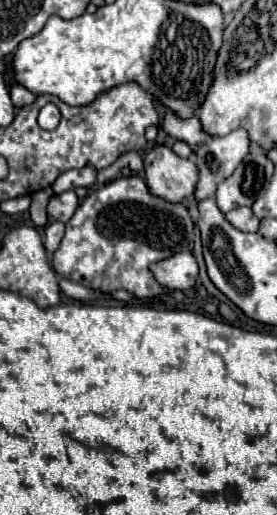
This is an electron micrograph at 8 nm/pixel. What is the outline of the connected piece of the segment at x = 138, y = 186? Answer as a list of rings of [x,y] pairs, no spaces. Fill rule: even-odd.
[[[140,175],[120,177],[116,181],[110,181],[104,187],[94,189],[76,209],[72,219],[66,223],[66,235],[56,249],[52,257],[52,269],[72,283],[80,283],[84,287],[92,287],[98,291],[118,291],[126,289],[138,299],[158,297],[164,293],[164,287],[156,281],[156,277],[150,271],[152,263],[158,263],[174,253],[186,251],[190,247],[190,241],[194,239],[194,221],[188,213],[188,209],[182,203],[170,203],[166,199],[160,199],[148,191],[146,181]]]

